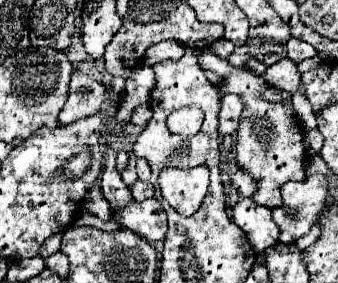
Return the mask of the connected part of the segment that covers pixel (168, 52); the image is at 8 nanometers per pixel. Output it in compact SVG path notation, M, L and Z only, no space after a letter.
M174 40L158 42L158 44L154 44L154 46L148 48L148 52L146 52L146 56L144 56L144 64L154 66L154 64L158 64L158 62L162 62L162 60L168 60L168 58L174 58L174 60L176 60L176 58L180 58L184 52L186 52L186 48L184 48L184 44L180 44L180 42L174 42Z

